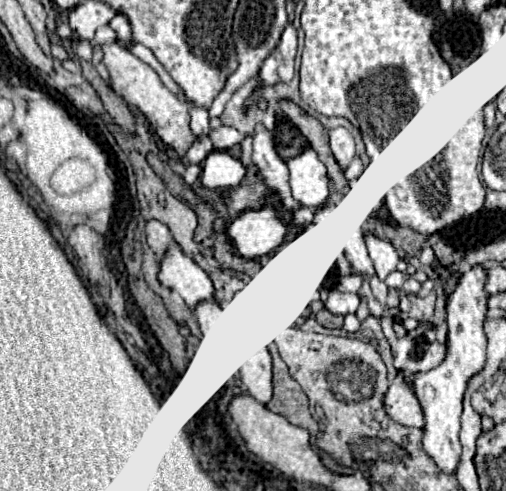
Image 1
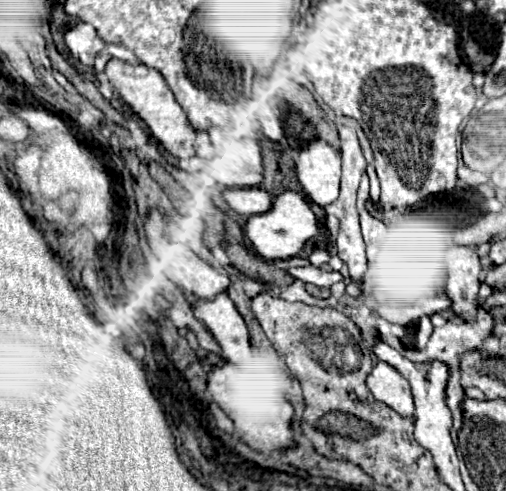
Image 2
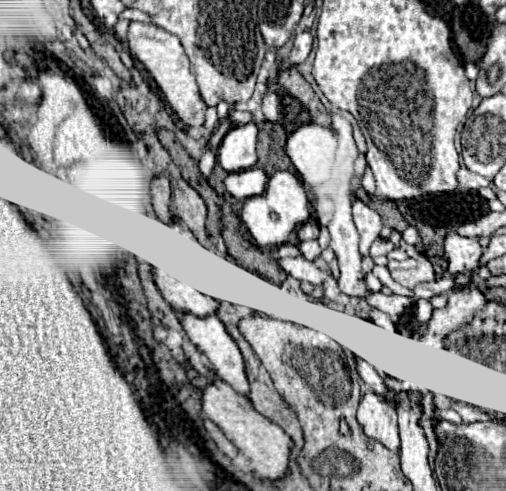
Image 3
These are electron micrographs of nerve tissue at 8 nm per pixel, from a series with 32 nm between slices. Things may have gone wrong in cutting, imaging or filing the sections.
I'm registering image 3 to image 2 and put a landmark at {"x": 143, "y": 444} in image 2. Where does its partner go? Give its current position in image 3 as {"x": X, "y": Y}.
{"x": 136, "y": 468}

